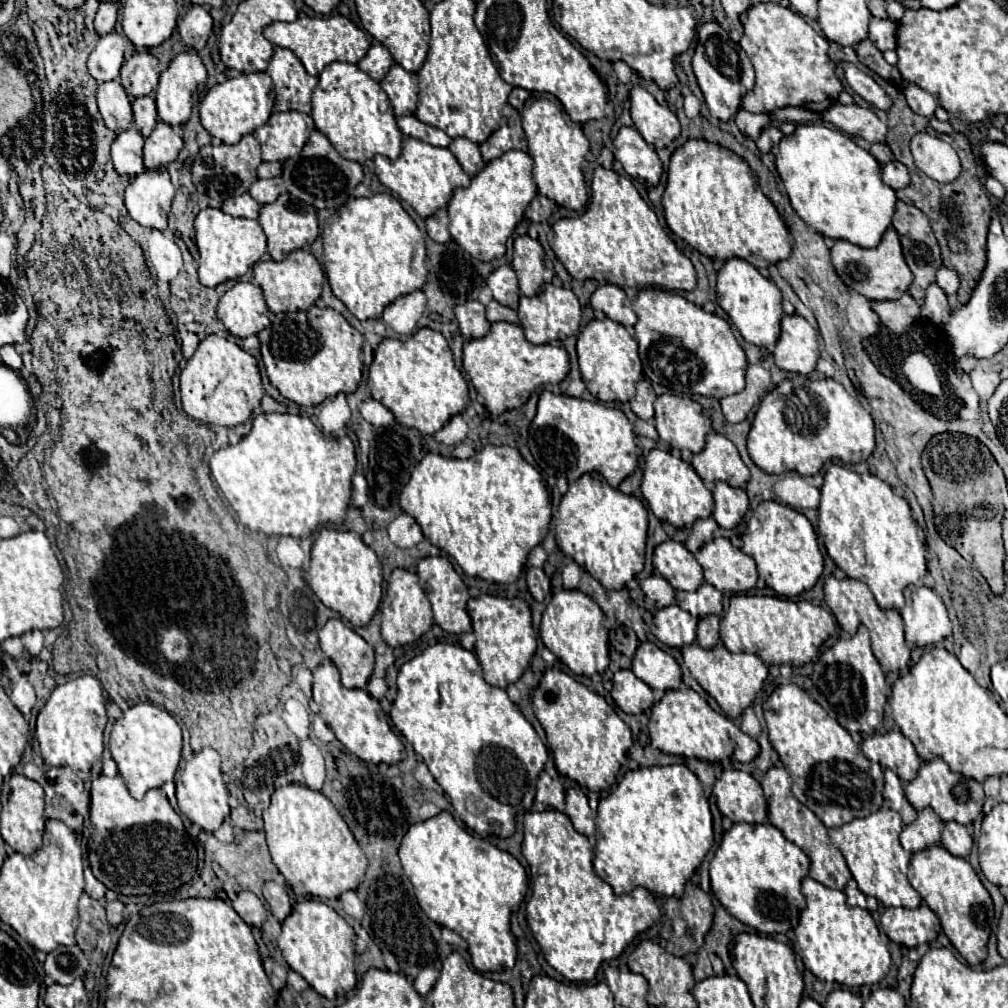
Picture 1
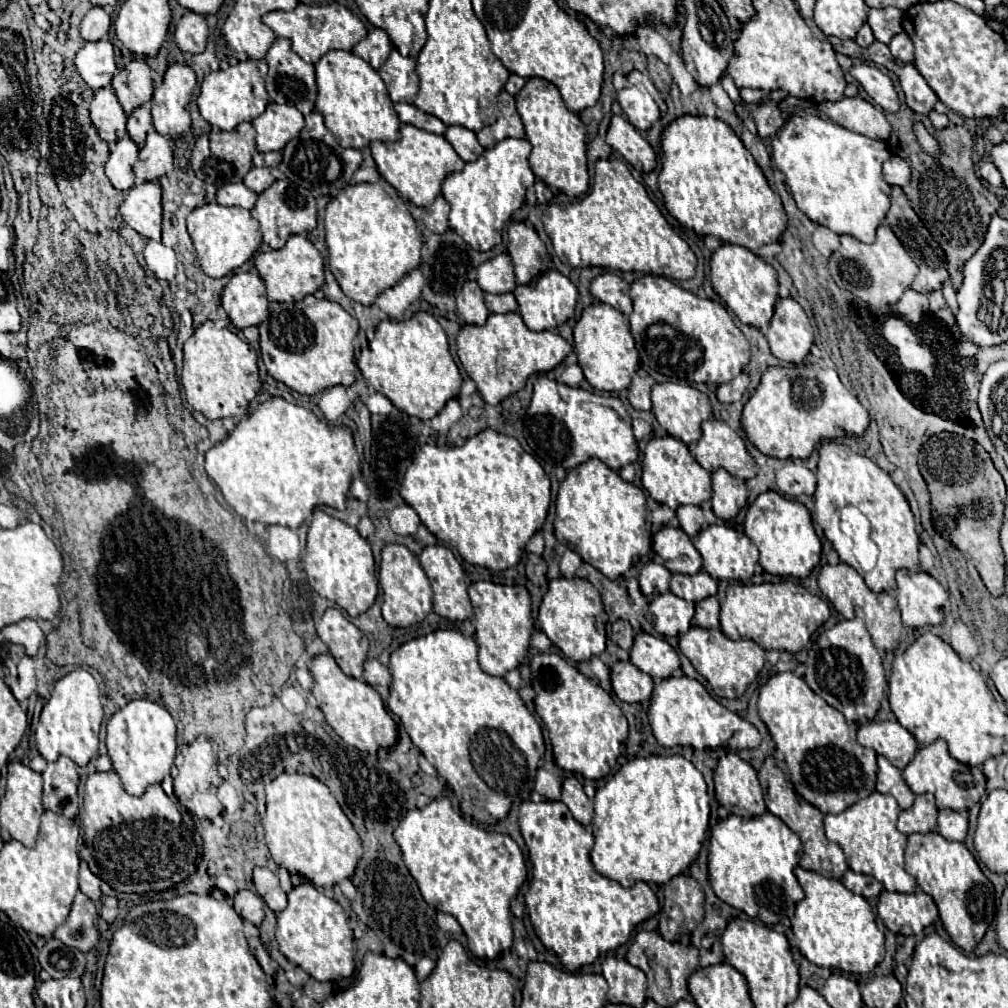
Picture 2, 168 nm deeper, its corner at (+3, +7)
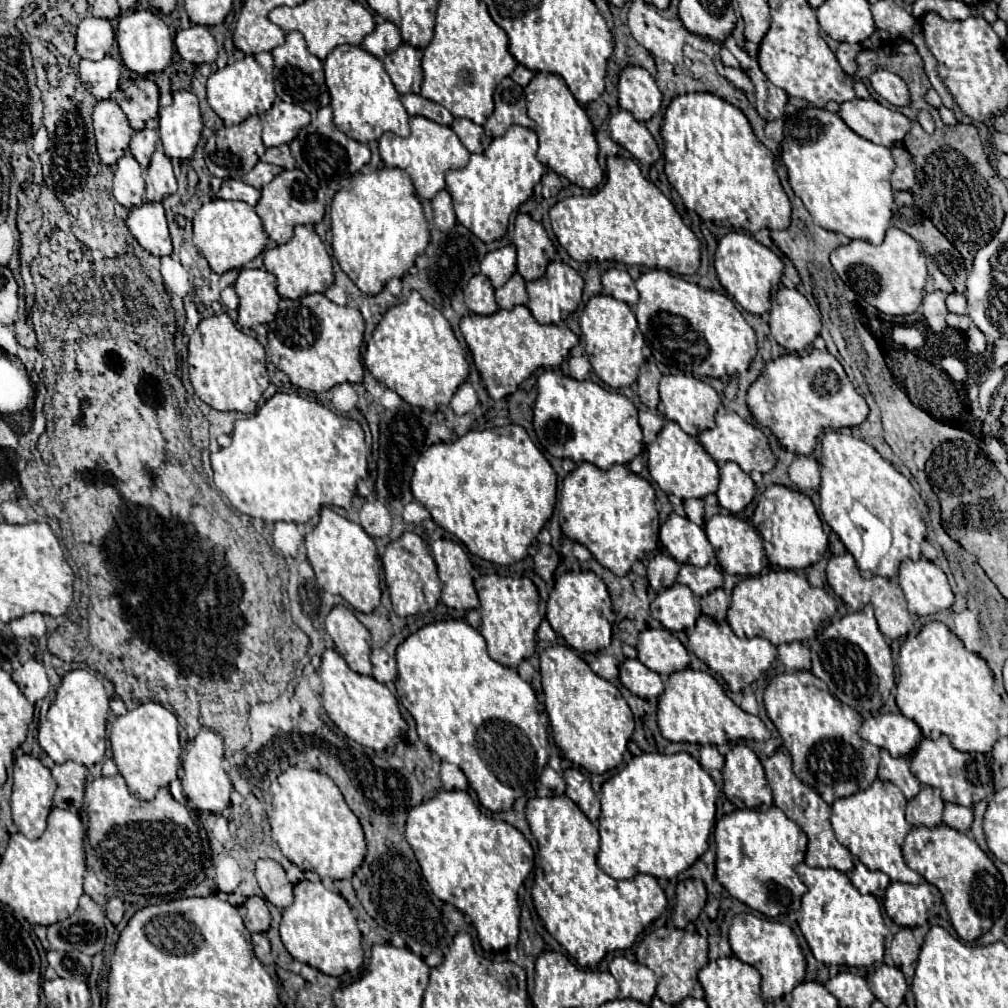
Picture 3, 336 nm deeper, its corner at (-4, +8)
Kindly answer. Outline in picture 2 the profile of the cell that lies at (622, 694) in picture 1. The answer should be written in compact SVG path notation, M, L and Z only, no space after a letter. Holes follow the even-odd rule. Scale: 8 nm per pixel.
M615 662L611 666L611 686L619 700L635 704L651 698L653 680L631 662Z

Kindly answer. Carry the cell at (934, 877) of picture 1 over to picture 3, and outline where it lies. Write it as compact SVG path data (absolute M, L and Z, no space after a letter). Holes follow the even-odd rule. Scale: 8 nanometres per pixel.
M944 823L934 829L912 827L904 839L902 853L910 869L918 871L928 883L940 889L944 905L948 913L952 913L952 927L962 941L976 941L1002 915L1002 905L1006 905L1004 879L992 859L970 835L960 833Z

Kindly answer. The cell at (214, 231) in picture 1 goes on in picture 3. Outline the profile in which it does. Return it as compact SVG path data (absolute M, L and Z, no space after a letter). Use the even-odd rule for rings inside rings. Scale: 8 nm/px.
M214 199L202 205L194 215L194 245L202 251L214 273L226 273L230 269L242 269L254 257L258 257L268 243L268 235L262 227L254 207L242 201Z

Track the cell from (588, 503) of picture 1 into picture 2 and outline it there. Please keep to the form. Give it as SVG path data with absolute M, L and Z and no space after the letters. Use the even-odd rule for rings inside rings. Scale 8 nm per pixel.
M591 458L569 470L559 486L555 538L609 580L617 580L649 552L649 544L643 538L645 512L647 500L643 490L625 482L599 458Z

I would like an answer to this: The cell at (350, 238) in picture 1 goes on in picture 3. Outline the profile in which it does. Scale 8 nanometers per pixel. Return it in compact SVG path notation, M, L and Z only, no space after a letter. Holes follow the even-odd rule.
M398 167L356 173L332 199L332 251L342 271L366 295L376 295L392 277L402 277L430 241L428 221L412 179Z

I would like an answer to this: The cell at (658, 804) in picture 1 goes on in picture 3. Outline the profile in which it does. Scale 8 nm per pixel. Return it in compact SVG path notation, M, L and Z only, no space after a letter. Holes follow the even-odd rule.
M645 753L634 756L632 761L618 771L612 779L608 779L602 789L600 789L601 813L598 819L598 831L600 835L600 851L598 853L598 865L604 873L608 873L614 879L632 879L638 873L646 873L652 875L656 879L674 879L678 877L682 871L686 871L698 857L702 857L709 847L709 837L712 832L712 827L716 823L716 801L718 798L719 789L712 781L712 777L700 767L700 763L688 755L688 753L674 753L674 755L666 755L666 753Z

